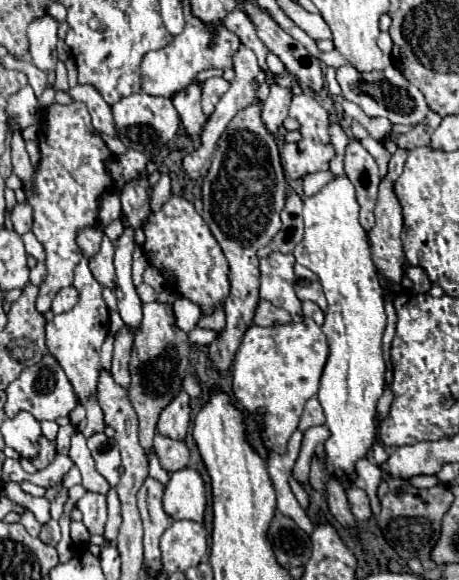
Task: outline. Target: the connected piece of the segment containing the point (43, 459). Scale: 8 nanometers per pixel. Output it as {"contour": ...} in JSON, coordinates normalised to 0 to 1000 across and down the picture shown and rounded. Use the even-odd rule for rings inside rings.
{"contour":[[[98,750],[85,753],[85,781],[81,788],[68,788],[63,795],[81,805],[81,809],[98,809],[115,791],[120,791],[120,781],[124,781],[124,771],[120,771],[120,760],[102,757]]]}

